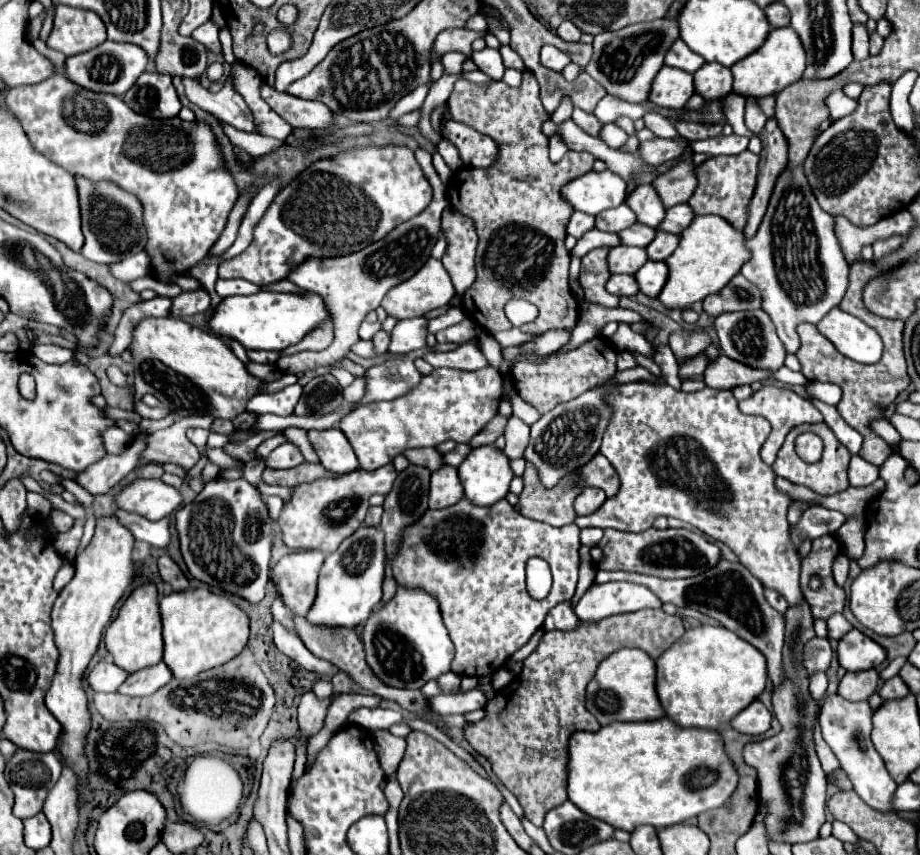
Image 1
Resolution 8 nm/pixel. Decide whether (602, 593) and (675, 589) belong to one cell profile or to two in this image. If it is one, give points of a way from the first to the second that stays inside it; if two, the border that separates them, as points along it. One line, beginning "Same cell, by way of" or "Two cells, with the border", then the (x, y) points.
Two cells, with the border (594, 583), (604, 584), (612, 581), (625, 581), (642, 584), (649, 588), (649, 590), (652, 590), (661, 599), (662, 603)

